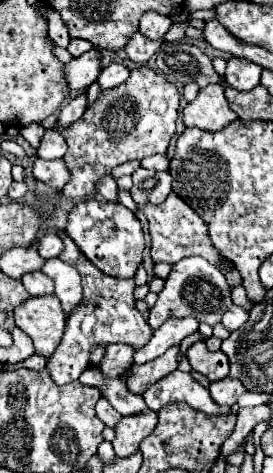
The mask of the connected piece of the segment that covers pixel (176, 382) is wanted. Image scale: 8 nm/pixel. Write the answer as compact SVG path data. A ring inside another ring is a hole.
M178 369L160 379L156 385L150 385L142 397L146 399L146 405L156 413L168 403L188 403L192 409L206 415L222 413L222 409L210 399L208 389L202 387L190 373Z

